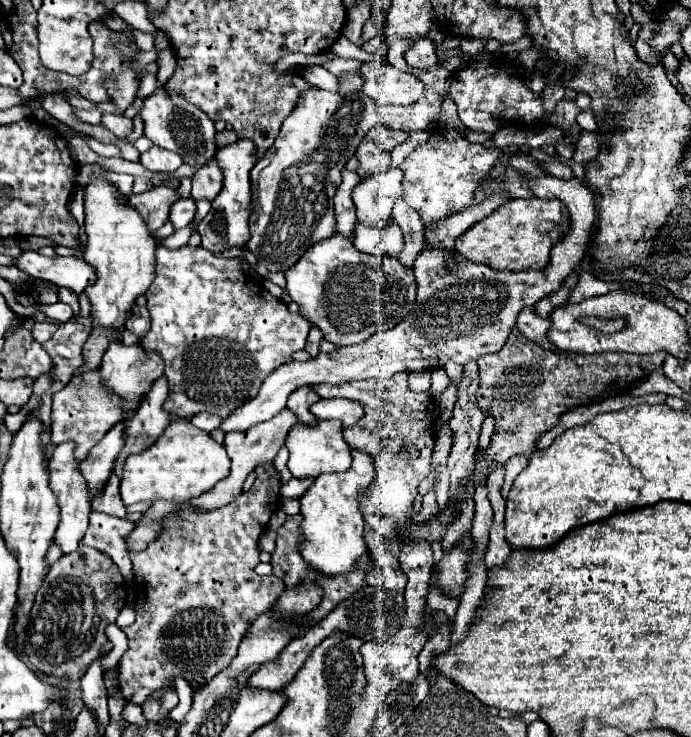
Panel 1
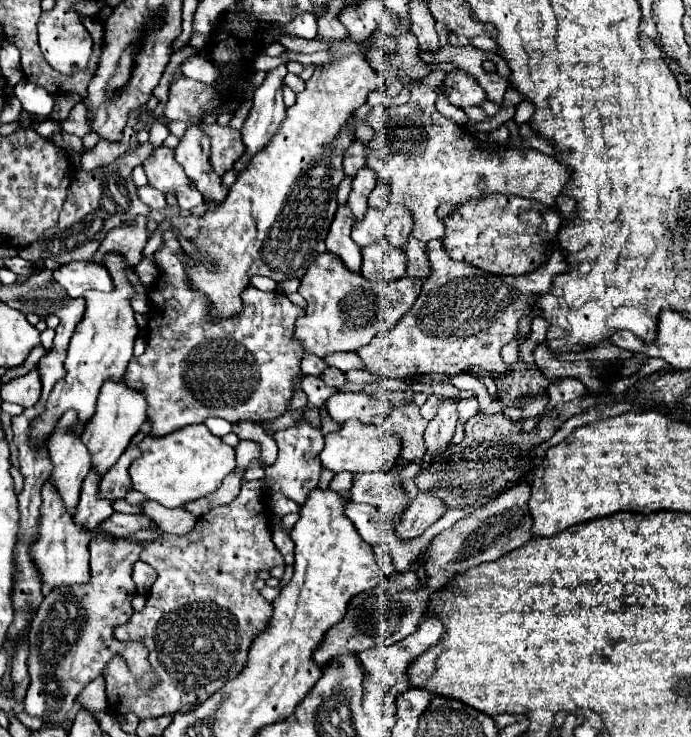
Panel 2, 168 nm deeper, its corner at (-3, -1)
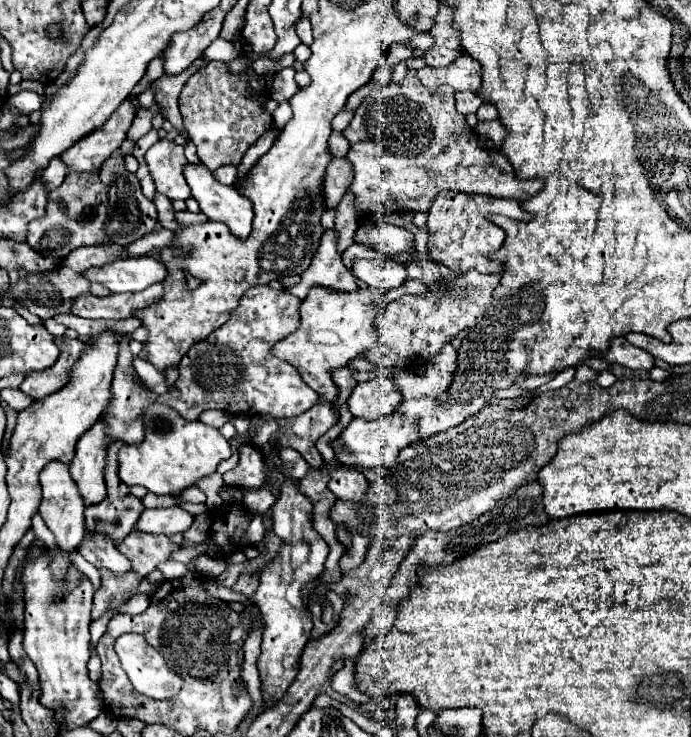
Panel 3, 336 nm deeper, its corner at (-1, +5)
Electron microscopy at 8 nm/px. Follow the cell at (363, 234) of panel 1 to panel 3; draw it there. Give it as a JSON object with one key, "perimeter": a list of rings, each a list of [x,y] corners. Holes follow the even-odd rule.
{"perimeter":[[[380,258],[374,260],[354,260],[352,272],[356,278],[364,280],[368,286],[378,290],[398,288],[406,280],[406,268],[398,262],[382,262]]]}

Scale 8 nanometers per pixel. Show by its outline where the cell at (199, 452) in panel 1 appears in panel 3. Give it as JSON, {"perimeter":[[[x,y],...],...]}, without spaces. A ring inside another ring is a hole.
{"perimeter":[[[150,404],[142,410],[144,440],[138,446],[122,446],[118,452],[118,476],[128,486],[144,486],[154,494],[180,492],[206,474],[216,472],[222,460],[232,456],[230,442],[212,426],[200,420],[184,420],[174,408],[166,404]]]}

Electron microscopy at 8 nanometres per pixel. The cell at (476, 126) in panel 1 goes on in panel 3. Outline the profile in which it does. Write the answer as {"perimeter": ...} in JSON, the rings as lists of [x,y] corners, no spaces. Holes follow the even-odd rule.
{"perimeter":[[[456,92],[456,110],[462,114],[474,114],[482,106],[482,100],[472,92]]]}

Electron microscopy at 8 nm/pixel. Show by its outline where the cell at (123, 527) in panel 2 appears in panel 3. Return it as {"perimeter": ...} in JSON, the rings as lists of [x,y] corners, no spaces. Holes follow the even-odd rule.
{"perimeter":[[[172,506],[172,508],[156,508],[156,510],[144,510],[138,520],[138,530],[146,534],[178,534],[186,532],[194,522],[194,516],[186,510]]]}

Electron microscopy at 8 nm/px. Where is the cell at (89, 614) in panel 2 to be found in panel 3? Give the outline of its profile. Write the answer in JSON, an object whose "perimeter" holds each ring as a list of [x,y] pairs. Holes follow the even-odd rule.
{"perimeter":[[[102,572],[102,588],[94,594],[92,620],[102,616],[106,610],[120,608],[128,598],[126,594],[134,590],[140,582],[140,576],[130,572],[126,576],[110,576],[110,572]]]}

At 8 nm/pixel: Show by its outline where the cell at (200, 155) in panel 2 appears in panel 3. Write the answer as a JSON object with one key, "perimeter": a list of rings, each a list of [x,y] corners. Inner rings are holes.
{"perimeter":[[[186,166],[186,182],[192,188],[192,196],[198,200],[202,212],[214,220],[228,226],[230,234],[240,240],[252,230],[252,204],[246,196],[238,196],[232,186],[222,186],[204,166]]]}

